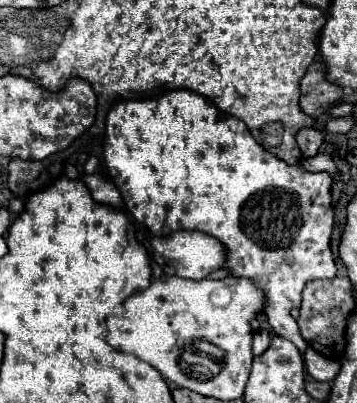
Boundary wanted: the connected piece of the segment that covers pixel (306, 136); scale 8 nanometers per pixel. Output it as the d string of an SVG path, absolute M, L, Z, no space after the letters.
M304 128L304 131L300 131L300 135L298 135L298 145L305 158L308 155L316 155L322 142L323 135L320 129Z

